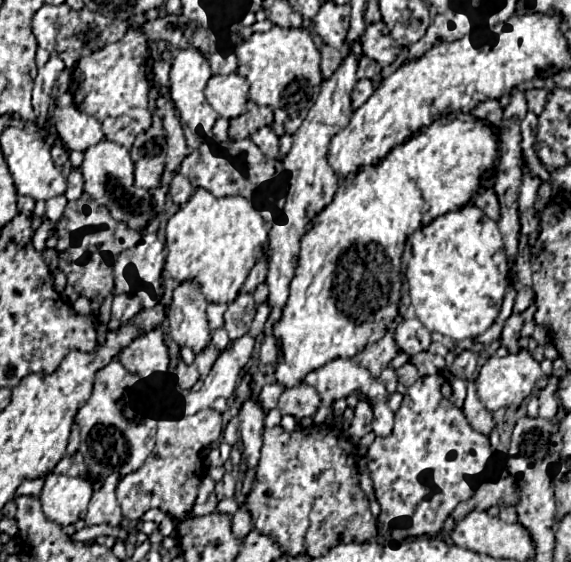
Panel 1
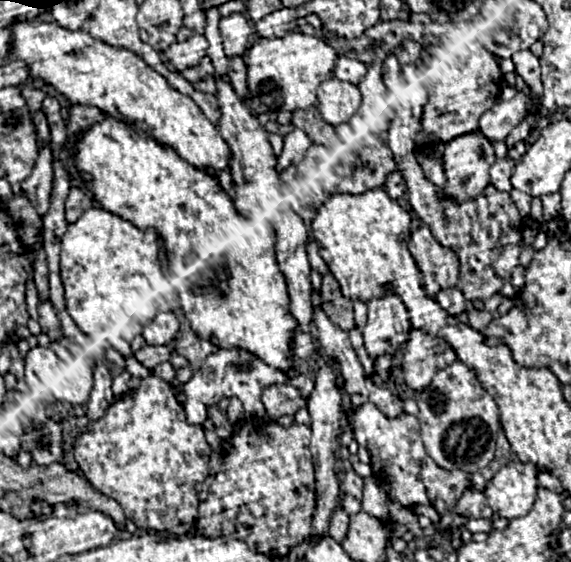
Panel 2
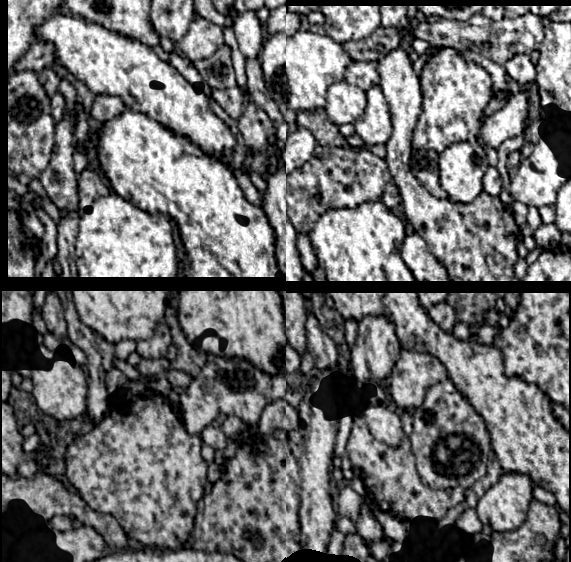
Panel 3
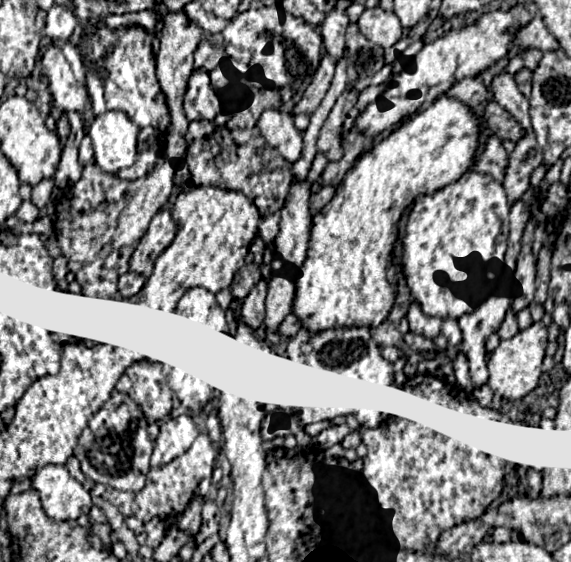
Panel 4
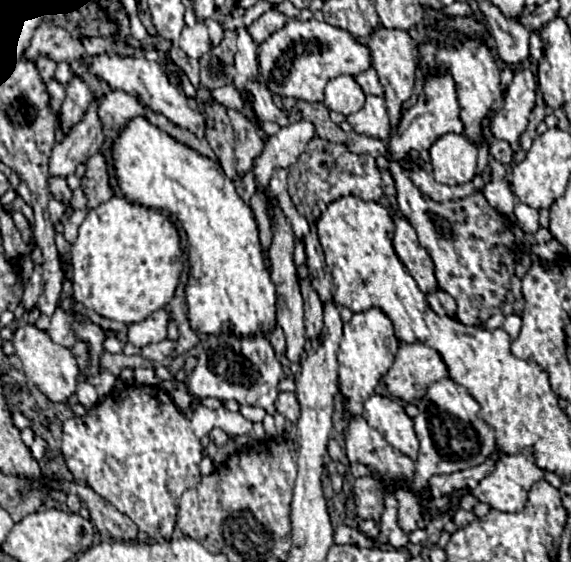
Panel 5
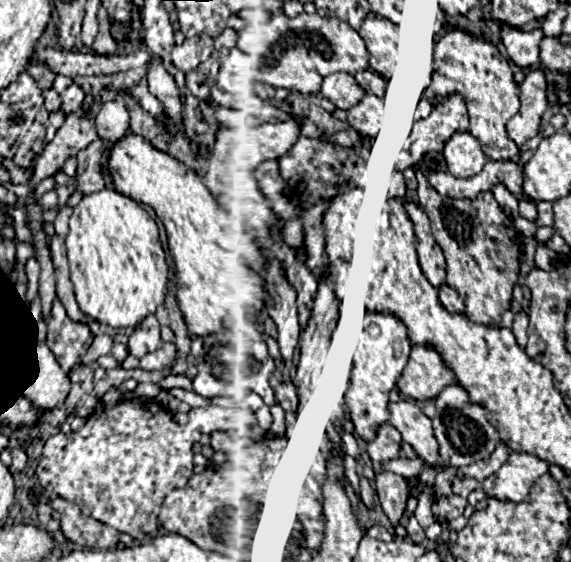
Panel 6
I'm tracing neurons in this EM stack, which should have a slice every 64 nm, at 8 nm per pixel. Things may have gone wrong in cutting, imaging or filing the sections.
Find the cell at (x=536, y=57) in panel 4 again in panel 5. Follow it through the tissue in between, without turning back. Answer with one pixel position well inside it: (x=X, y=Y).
(x=47, y=69)

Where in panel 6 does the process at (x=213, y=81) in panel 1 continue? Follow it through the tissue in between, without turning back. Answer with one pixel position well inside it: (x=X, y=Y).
(x=342, y=90)

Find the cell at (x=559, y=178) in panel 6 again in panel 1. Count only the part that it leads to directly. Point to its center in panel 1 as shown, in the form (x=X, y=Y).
(x=28, y=159)

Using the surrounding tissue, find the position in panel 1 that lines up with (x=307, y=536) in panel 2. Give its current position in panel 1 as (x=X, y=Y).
(x=269, y=541)

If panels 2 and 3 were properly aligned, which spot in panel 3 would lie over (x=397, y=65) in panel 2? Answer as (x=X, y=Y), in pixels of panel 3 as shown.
(x=402, y=66)

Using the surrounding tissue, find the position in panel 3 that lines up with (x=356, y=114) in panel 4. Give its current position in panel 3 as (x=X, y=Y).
(x=226, y=124)

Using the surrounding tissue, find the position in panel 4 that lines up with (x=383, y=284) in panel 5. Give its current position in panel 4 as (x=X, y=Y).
(x=185, y=268)

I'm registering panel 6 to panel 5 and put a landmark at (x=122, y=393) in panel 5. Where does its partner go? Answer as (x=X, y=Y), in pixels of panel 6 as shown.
(x=114, y=406)

